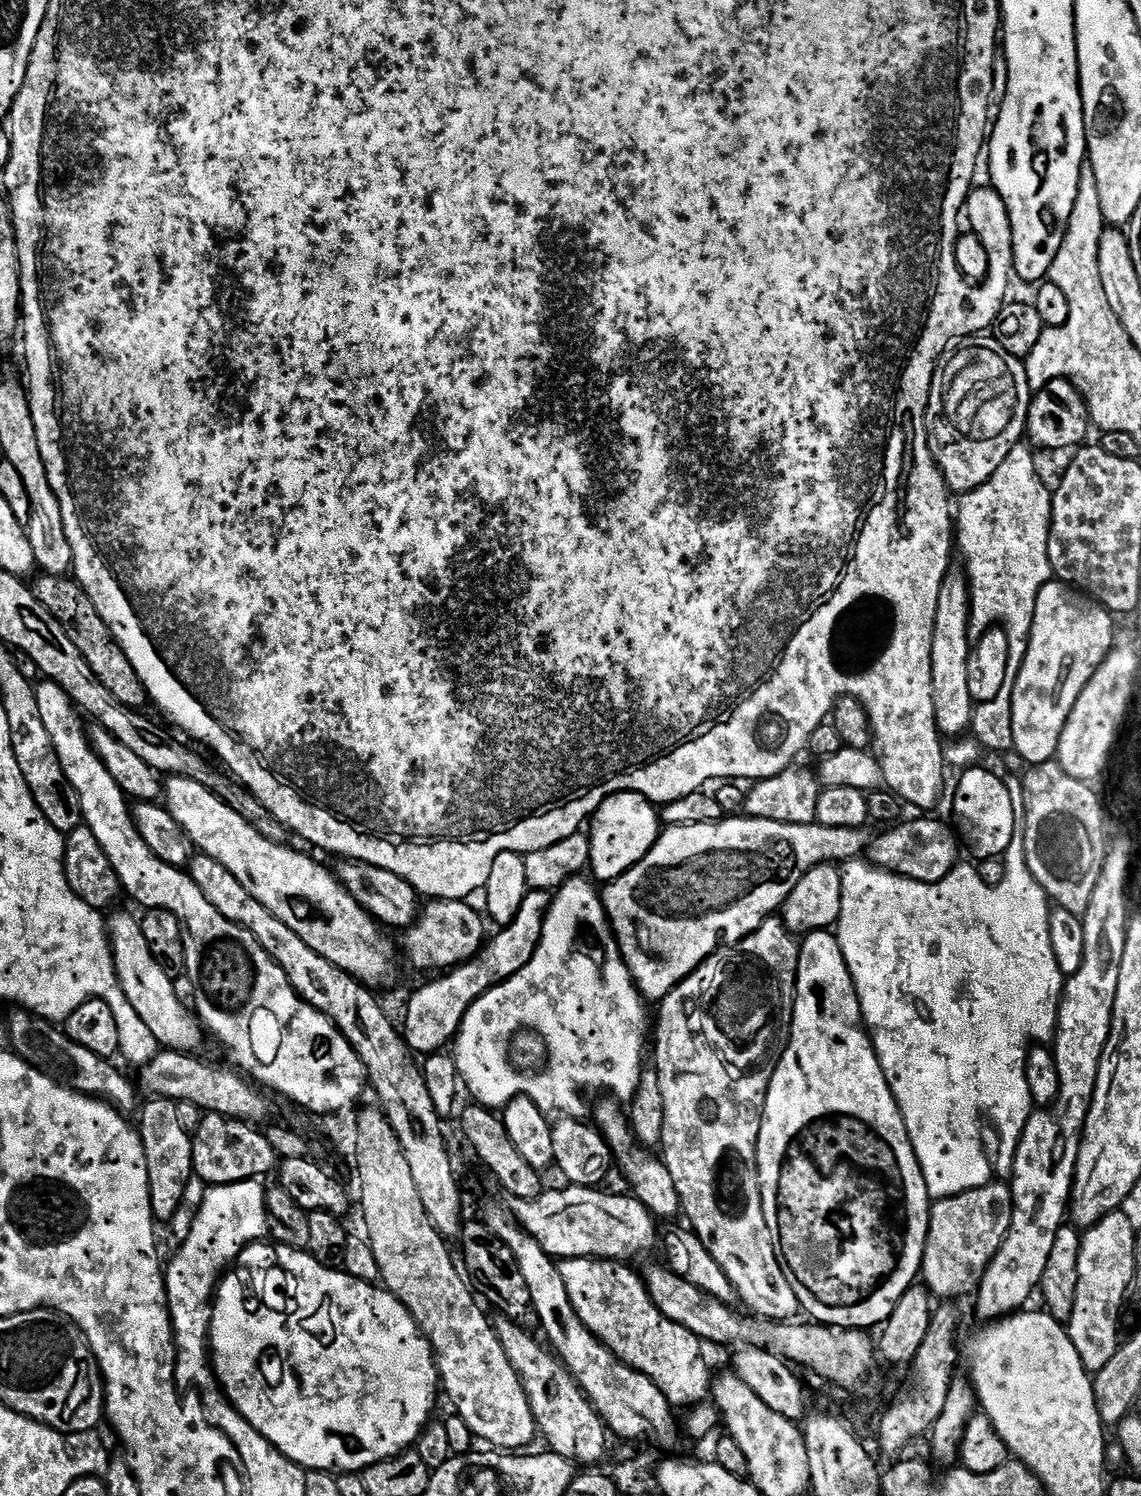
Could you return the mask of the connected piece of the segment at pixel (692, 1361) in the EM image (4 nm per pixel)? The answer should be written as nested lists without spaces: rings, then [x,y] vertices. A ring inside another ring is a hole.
[[[574,1258],[573,1260],[559,1261],[558,1267],[562,1276],[562,1282],[566,1284],[566,1294],[570,1296],[570,1302],[582,1318],[582,1322],[595,1336],[602,1341],[612,1353],[626,1366],[646,1374],[662,1390],[662,1394],[669,1404],[679,1406],[688,1404],[695,1406],[709,1399],[713,1391],[714,1372],[708,1369],[704,1361],[705,1345],[686,1326],[678,1326],[678,1322],[672,1322],[654,1306],[650,1298],[648,1288],[643,1282],[641,1273],[636,1272],[624,1262],[615,1260],[587,1260],[586,1258]]]

